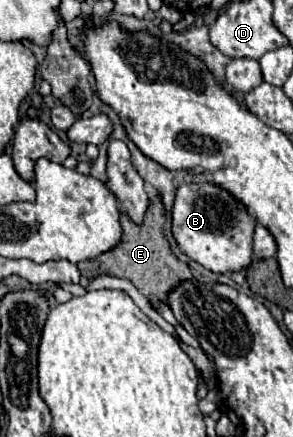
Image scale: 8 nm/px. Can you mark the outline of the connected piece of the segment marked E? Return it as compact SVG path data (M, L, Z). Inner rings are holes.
M155 195L149 201L143 223L139 223L139 225L133 223L125 213L121 213L123 237L121 237L119 245L115 245L115 249L109 249L107 253L101 253L99 257L93 257L91 261L79 261L77 267L79 267L81 275L93 277L93 275L99 275L99 273L107 273L107 275L115 275L115 277L129 277L135 283L135 287L151 299L151 303L165 301L167 293L173 287L177 287L179 281L191 277L191 271L189 271L187 263L179 261L173 255L173 251L169 247L169 241L165 239L163 225L165 225L165 209L163 209L163 203L161 203L159 195Z

